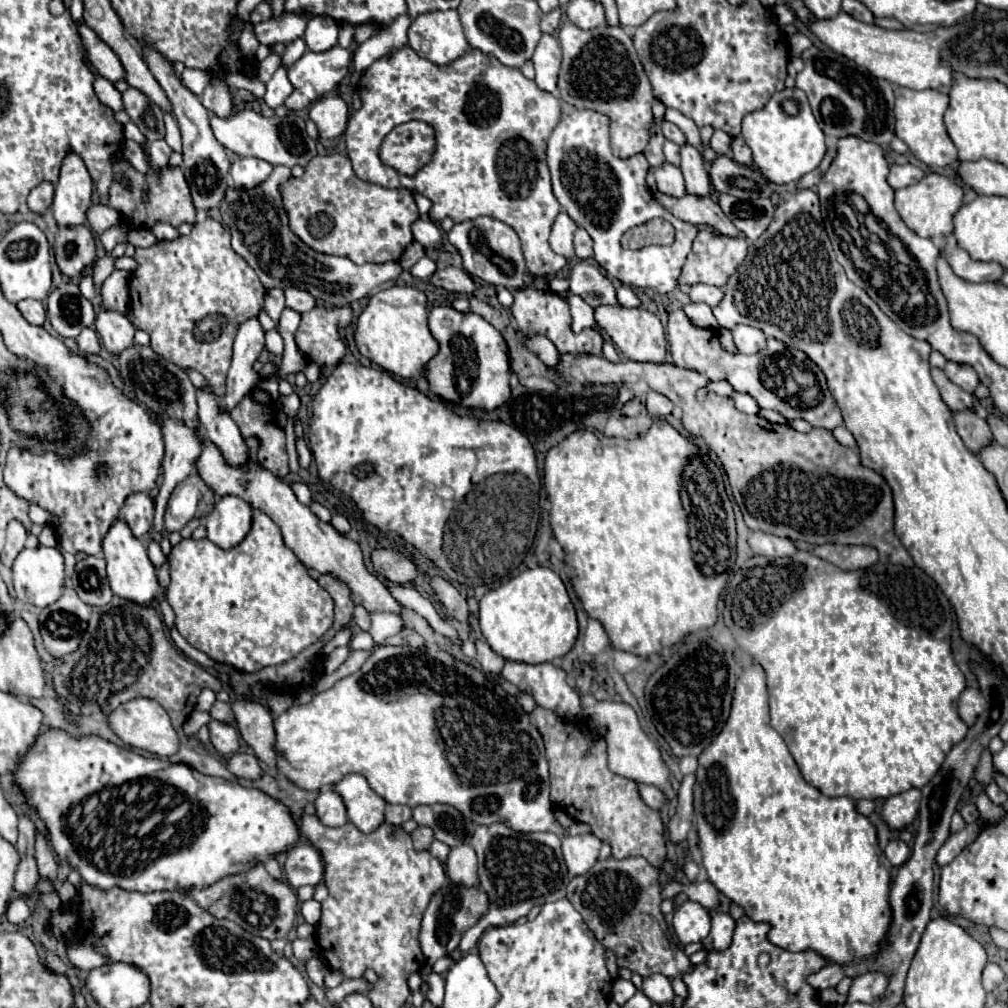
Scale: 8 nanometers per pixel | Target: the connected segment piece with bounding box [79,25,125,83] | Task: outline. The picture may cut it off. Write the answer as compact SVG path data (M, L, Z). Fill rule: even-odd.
M79 25L79 35L81 35L85 51L89 55L89 63L95 67L95 71L113 83L123 81L125 69L123 69L119 57L113 53L113 49L107 43L103 43L87 25Z

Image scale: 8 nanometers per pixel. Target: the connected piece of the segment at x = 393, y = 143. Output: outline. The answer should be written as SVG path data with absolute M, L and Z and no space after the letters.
M409 121L395 127L383 141L381 159L399 175L415 175L435 151L435 131L423 121Z

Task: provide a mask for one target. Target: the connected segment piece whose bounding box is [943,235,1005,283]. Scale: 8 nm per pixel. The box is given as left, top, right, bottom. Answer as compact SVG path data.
M953 235L945 237L945 257L961 279L969 283L983 283L983 281L997 281L1003 275L1003 267L999 263L983 263L983 261L973 261L967 251L963 251L957 245L957 239Z

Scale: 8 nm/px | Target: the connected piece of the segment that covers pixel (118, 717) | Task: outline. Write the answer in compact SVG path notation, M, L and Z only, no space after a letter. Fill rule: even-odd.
M141 697L141 699L135 699L135 701L123 703L123 705L119 705L119 709L115 709L109 715L109 725L125 743L129 743L137 749L145 749L149 753L155 753L159 757L171 757L179 749L177 731L173 729L167 711L157 701Z

